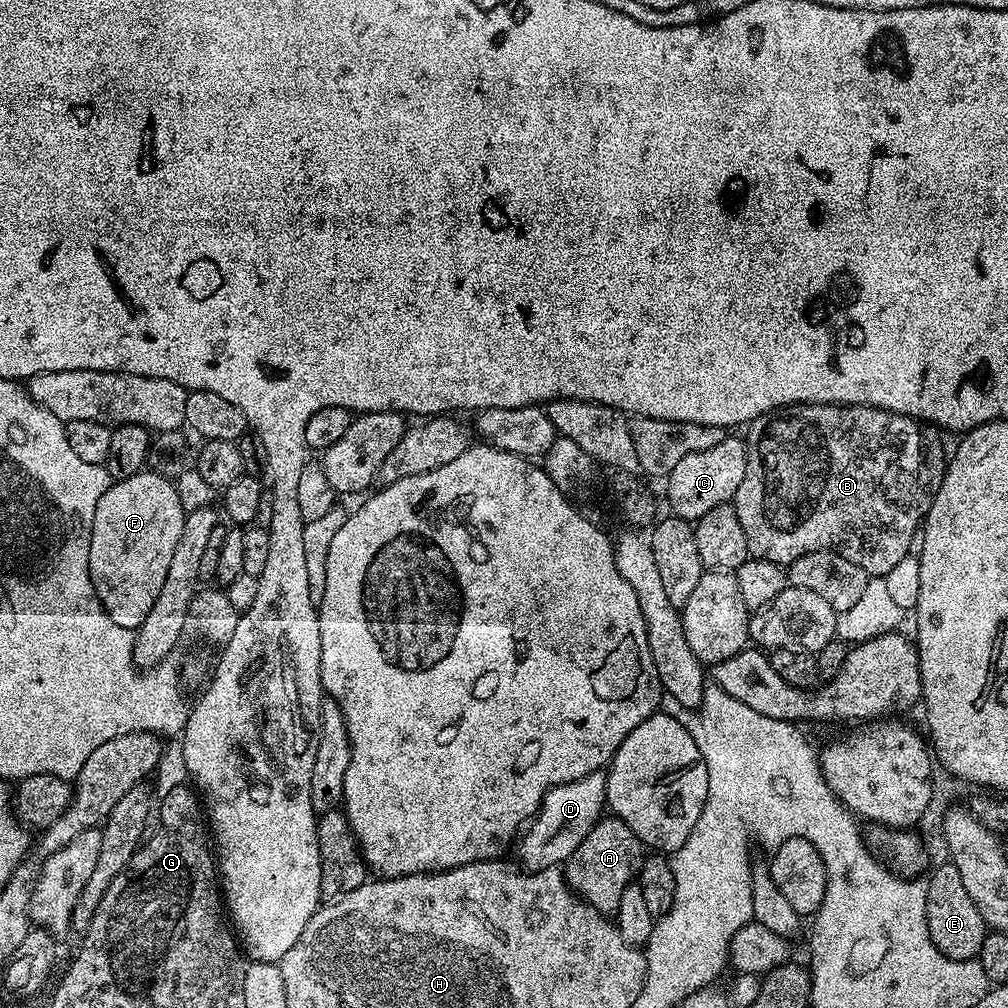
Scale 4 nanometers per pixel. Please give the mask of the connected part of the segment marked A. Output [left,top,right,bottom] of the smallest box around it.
[563,818,646,914]

